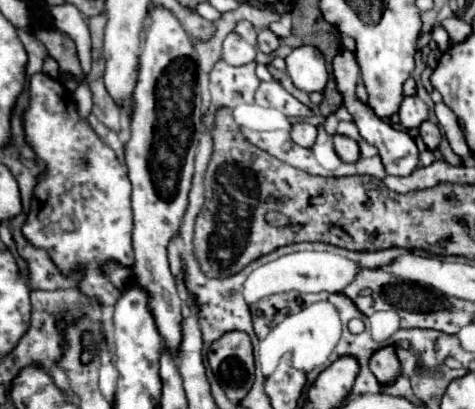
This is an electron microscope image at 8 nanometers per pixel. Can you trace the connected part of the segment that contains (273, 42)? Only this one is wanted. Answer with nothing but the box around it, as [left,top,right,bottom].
[258,30,280,54]

